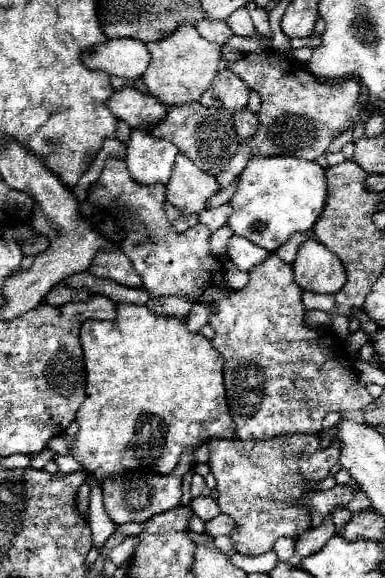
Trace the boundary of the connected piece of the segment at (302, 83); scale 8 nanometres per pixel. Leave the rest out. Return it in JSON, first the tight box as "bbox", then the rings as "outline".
{"bbox":[205,50,363,208],"outline":[[[263,50],[261,54],[245,54],[241,58],[241,80],[249,84],[249,88],[257,90],[261,96],[259,108],[259,128],[249,140],[243,140],[229,160],[229,168],[219,172],[221,192],[209,200],[205,208],[217,208],[231,200],[235,192],[235,182],[239,172],[245,168],[247,160],[255,154],[261,156],[297,156],[303,160],[317,160],[325,154],[327,146],[341,132],[355,126],[361,118],[363,108],[357,106],[357,96],[361,92],[361,84],[357,80],[345,80],[333,86],[319,82],[305,66],[275,50]]]}

